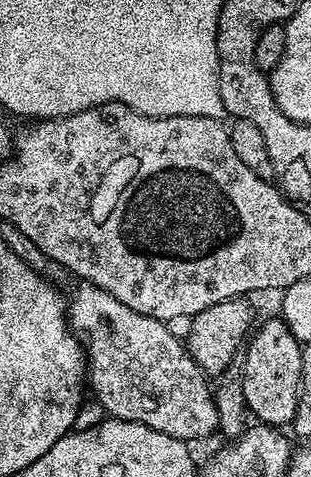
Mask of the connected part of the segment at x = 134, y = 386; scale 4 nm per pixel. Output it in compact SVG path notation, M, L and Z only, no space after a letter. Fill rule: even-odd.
M81 283L72 294L66 306L69 327L78 334L84 347L86 378L89 389L94 392L95 401L102 404L105 413L124 422L146 424L163 435L180 441L202 440L219 431L220 421L215 395L207 377L188 354L185 343L176 338L172 328L156 318L136 313L116 297L92 283Z

